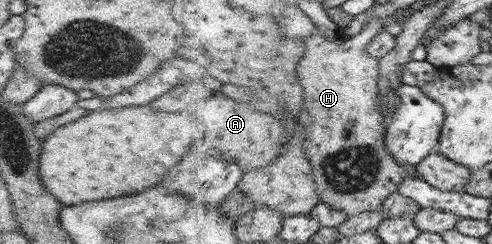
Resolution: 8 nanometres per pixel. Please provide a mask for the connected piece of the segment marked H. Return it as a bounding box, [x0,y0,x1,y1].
[298,19,408,216]

